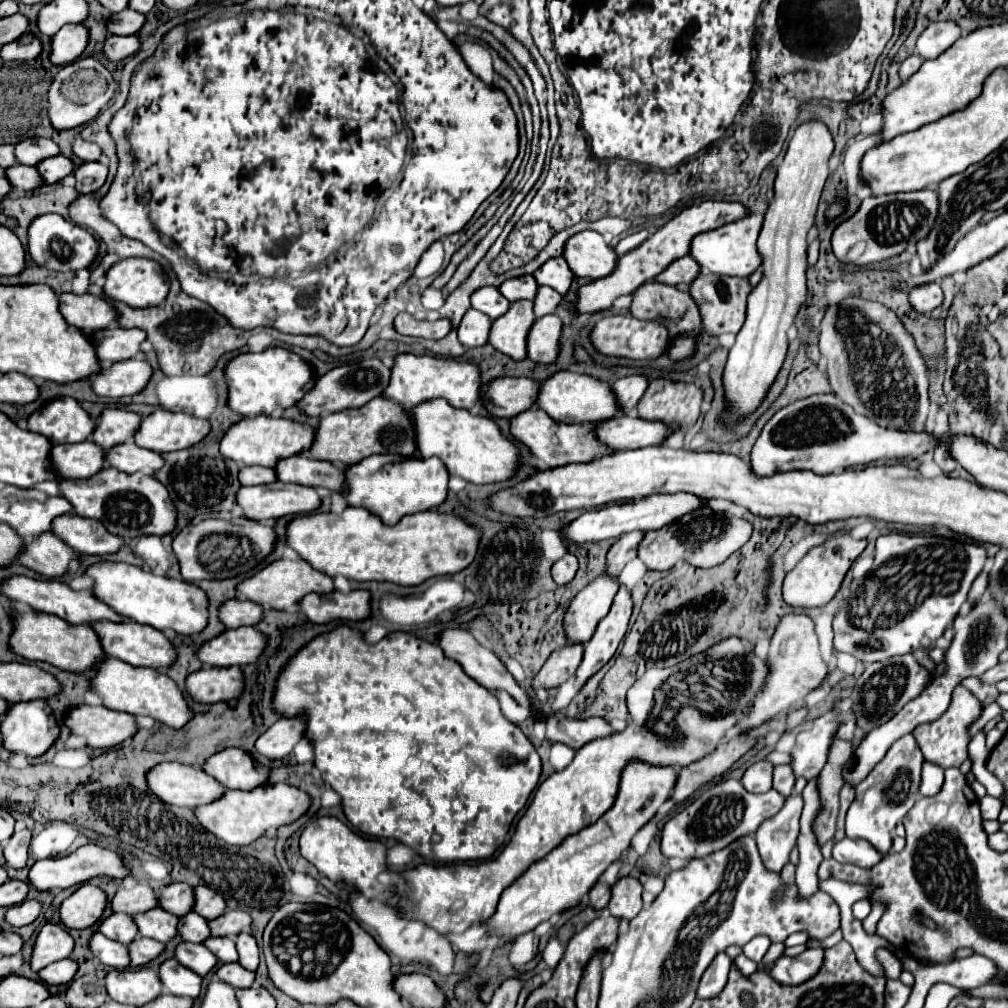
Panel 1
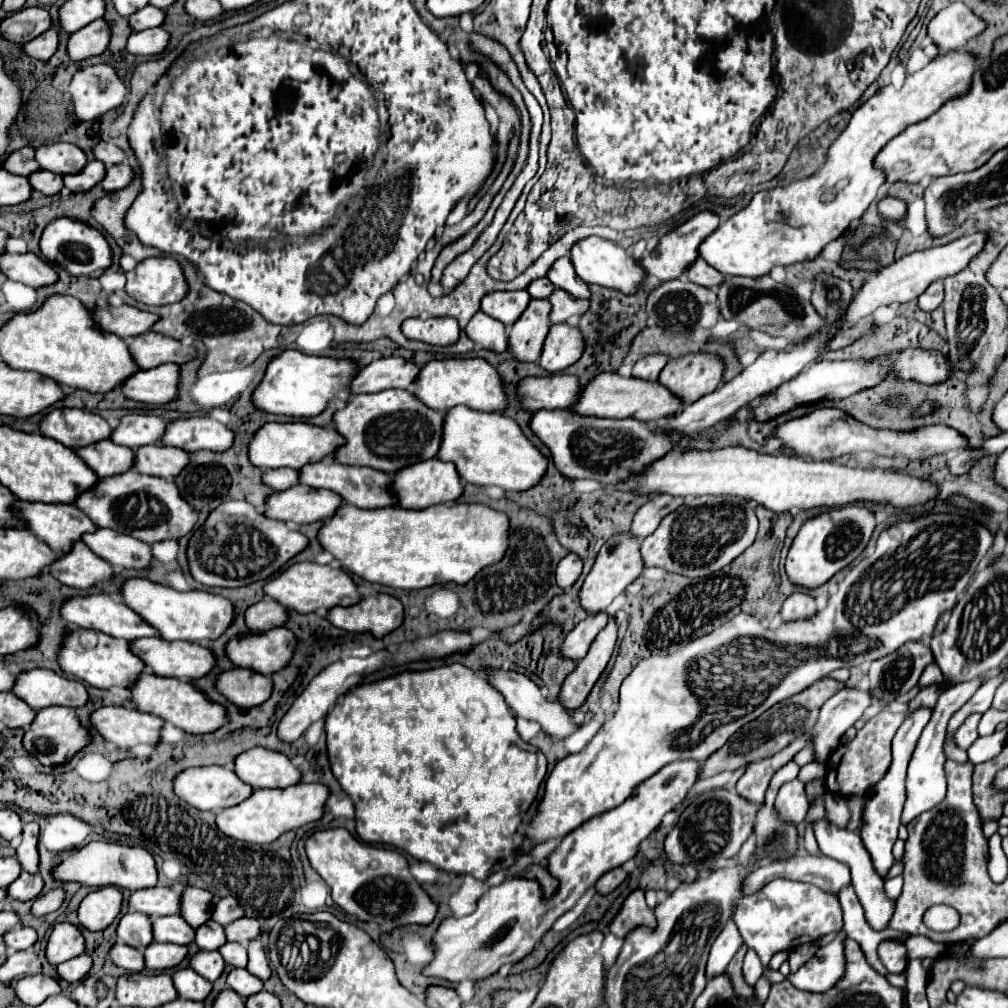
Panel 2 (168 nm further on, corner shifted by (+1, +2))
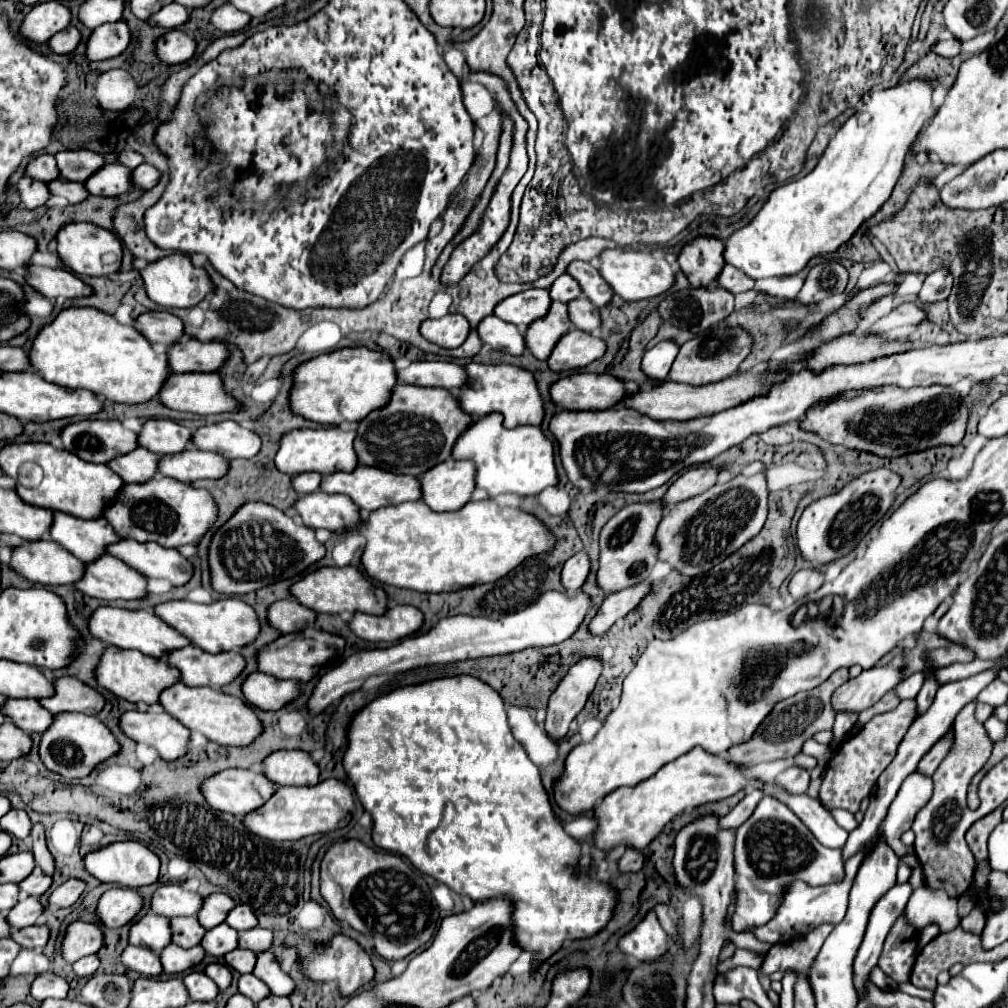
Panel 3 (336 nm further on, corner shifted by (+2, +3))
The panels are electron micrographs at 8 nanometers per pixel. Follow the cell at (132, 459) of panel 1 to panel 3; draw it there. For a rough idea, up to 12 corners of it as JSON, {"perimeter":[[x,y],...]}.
{"perimeter":[[198,448],[162,454],[158,474],[180,482],[224,476],[226,460]]}

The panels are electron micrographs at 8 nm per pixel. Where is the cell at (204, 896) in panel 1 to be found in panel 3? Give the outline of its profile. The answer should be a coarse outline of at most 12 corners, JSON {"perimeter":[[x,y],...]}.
{"perimeter":[[236,904],[224,920],[230,928],[244,932],[258,924],[246,904]]}

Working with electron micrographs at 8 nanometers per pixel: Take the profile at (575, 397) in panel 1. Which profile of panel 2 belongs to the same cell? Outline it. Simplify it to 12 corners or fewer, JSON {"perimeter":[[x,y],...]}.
{"perimeter":[[601,373],[573,411],[659,421],[685,403],[657,381]]}

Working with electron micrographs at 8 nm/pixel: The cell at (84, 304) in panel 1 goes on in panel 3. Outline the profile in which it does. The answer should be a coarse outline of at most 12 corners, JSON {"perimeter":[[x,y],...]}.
{"perimeter":[[144,312],[136,328],[150,344],[170,346],[184,324],[170,312]]}

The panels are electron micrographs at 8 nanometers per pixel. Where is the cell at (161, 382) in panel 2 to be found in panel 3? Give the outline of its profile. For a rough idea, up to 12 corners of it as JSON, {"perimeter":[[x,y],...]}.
{"perimeter":[[216,372],[172,374],[160,402],[192,414],[238,410]]}

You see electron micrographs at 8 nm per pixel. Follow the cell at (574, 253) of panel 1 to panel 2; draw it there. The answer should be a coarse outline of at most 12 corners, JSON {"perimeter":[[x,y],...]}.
{"perimeter":[[587,237],[571,251],[583,281],[635,295],[645,267],[623,247]]}

